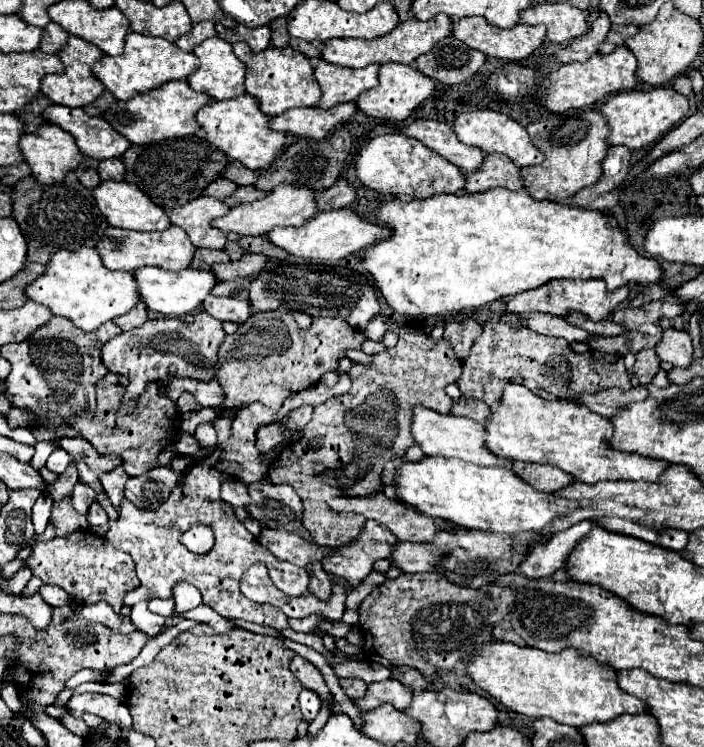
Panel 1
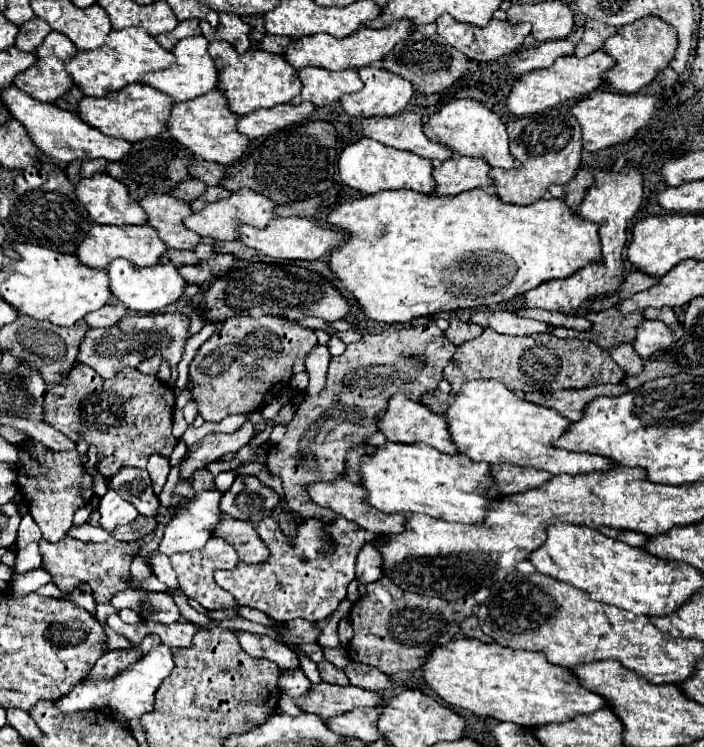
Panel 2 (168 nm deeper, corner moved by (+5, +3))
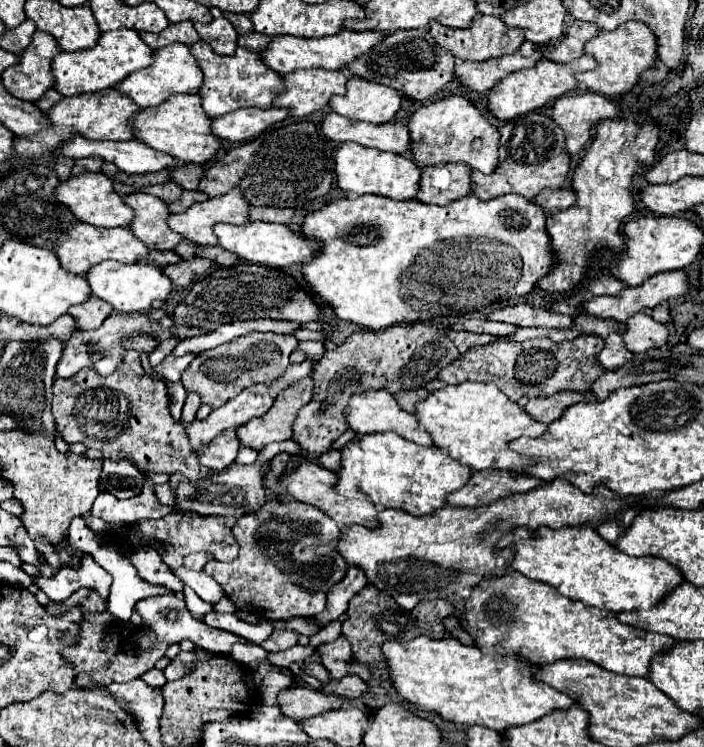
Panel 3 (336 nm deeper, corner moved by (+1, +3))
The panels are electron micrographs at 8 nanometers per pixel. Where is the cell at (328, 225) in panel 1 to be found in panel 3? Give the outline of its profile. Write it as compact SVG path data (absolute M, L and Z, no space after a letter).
M246 223L246 225L214 225L214 235L218 237L218 247L232 251L238 255L238 259L262 265L262 267L286 267L294 263L306 263L310 261L316 251L318 243L302 237L300 233L290 231L286 225L276 223Z

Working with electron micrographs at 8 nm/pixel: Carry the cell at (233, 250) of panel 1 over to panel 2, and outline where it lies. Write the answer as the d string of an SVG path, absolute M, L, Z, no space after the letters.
M208 237L204 243L200 243L200 245L194 249L194 253L196 253L200 259L210 259L210 257L214 257L214 255L216 255L216 253L214 253L214 239Z

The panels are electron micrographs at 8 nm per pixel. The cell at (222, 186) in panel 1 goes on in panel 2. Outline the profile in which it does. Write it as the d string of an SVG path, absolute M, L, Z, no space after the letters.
M188 179L188 181L182 181L174 191L172 195L178 197L178 199L184 199L184 201L194 201L198 199L200 195L204 195L204 191L208 189L208 185L200 179Z

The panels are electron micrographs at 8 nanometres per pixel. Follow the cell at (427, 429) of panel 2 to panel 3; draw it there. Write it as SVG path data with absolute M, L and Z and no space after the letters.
M386 389L356 393L354 397L350 397L350 403L346 407L346 415L344 417L346 417L348 429L352 429L352 431L356 431L360 435L364 435L364 433L376 433L376 431L394 431L400 437L404 437L408 441L414 441L418 445L424 445L424 447L432 445L430 435L426 431L418 429L416 417L410 415L410 413L406 413Z

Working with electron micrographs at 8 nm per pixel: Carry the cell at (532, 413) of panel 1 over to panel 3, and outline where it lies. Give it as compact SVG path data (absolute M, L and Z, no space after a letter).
M464 381L458 385L448 385L440 391L432 391L424 401L416 405L416 419L420 429L426 429L442 453L454 457L456 461L482 471L500 469L512 471L526 465L526 457L508 449L508 443L526 435L540 437L546 431L544 423L538 423L524 413L514 401L506 399L496 385Z

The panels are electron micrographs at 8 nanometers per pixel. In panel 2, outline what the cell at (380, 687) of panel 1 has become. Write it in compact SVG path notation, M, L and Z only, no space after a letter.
M320 683L312 685L310 693L304 695L302 699L296 699L296 705L306 713L316 713L322 719L328 719L328 717L338 717L356 707L384 705L384 697L368 689Z

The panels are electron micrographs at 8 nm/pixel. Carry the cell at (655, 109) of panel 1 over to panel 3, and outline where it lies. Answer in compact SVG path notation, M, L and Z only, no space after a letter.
M574 93L562 95L550 109L550 117L566 133L566 151L570 155L584 149L592 129L598 121L614 119L620 115L620 109L614 101L600 93Z

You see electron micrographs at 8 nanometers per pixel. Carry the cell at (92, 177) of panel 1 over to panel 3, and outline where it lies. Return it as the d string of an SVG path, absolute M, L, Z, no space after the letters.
M56 157L56 163L54 163L54 171L60 179L68 179L70 177L70 169L74 165L74 159L68 159L68 157Z

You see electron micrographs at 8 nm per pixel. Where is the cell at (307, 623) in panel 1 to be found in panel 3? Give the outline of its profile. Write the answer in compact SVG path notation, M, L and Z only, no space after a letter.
M186 587L182 593L184 593L184 603L186 603L186 607L188 607L188 611L192 615L204 615L206 611L208 613L212 611L212 605L208 605L206 601L202 601L190 587Z

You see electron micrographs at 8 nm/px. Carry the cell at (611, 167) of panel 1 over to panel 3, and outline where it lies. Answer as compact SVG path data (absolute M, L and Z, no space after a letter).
M544 189L538 197L534 197L534 203L546 213L556 213L574 205L574 193L570 189Z

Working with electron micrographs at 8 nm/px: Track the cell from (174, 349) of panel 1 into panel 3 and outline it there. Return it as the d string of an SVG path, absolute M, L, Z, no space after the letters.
M112 313L104 325L96 331L74 331L72 337L66 341L64 345L64 353L58 361L56 367L56 375L60 379L70 379L74 377L82 367L92 367L96 369L100 375L110 375L116 371L116 367L122 363L122 355L126 353L126 349L122 347L122 339L124 337L132 337L132 335L148 335L154 337L156 333L150 333L150 329L154 327L154 321L148 315L124 315L124 313Z

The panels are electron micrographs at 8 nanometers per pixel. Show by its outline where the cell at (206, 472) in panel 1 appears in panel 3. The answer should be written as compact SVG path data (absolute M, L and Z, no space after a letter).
M192 553L184 559L184 567L186 569L194 569L194 571L202 571L202 567L206 565L206 561L210 561L212 557L208 553Z

